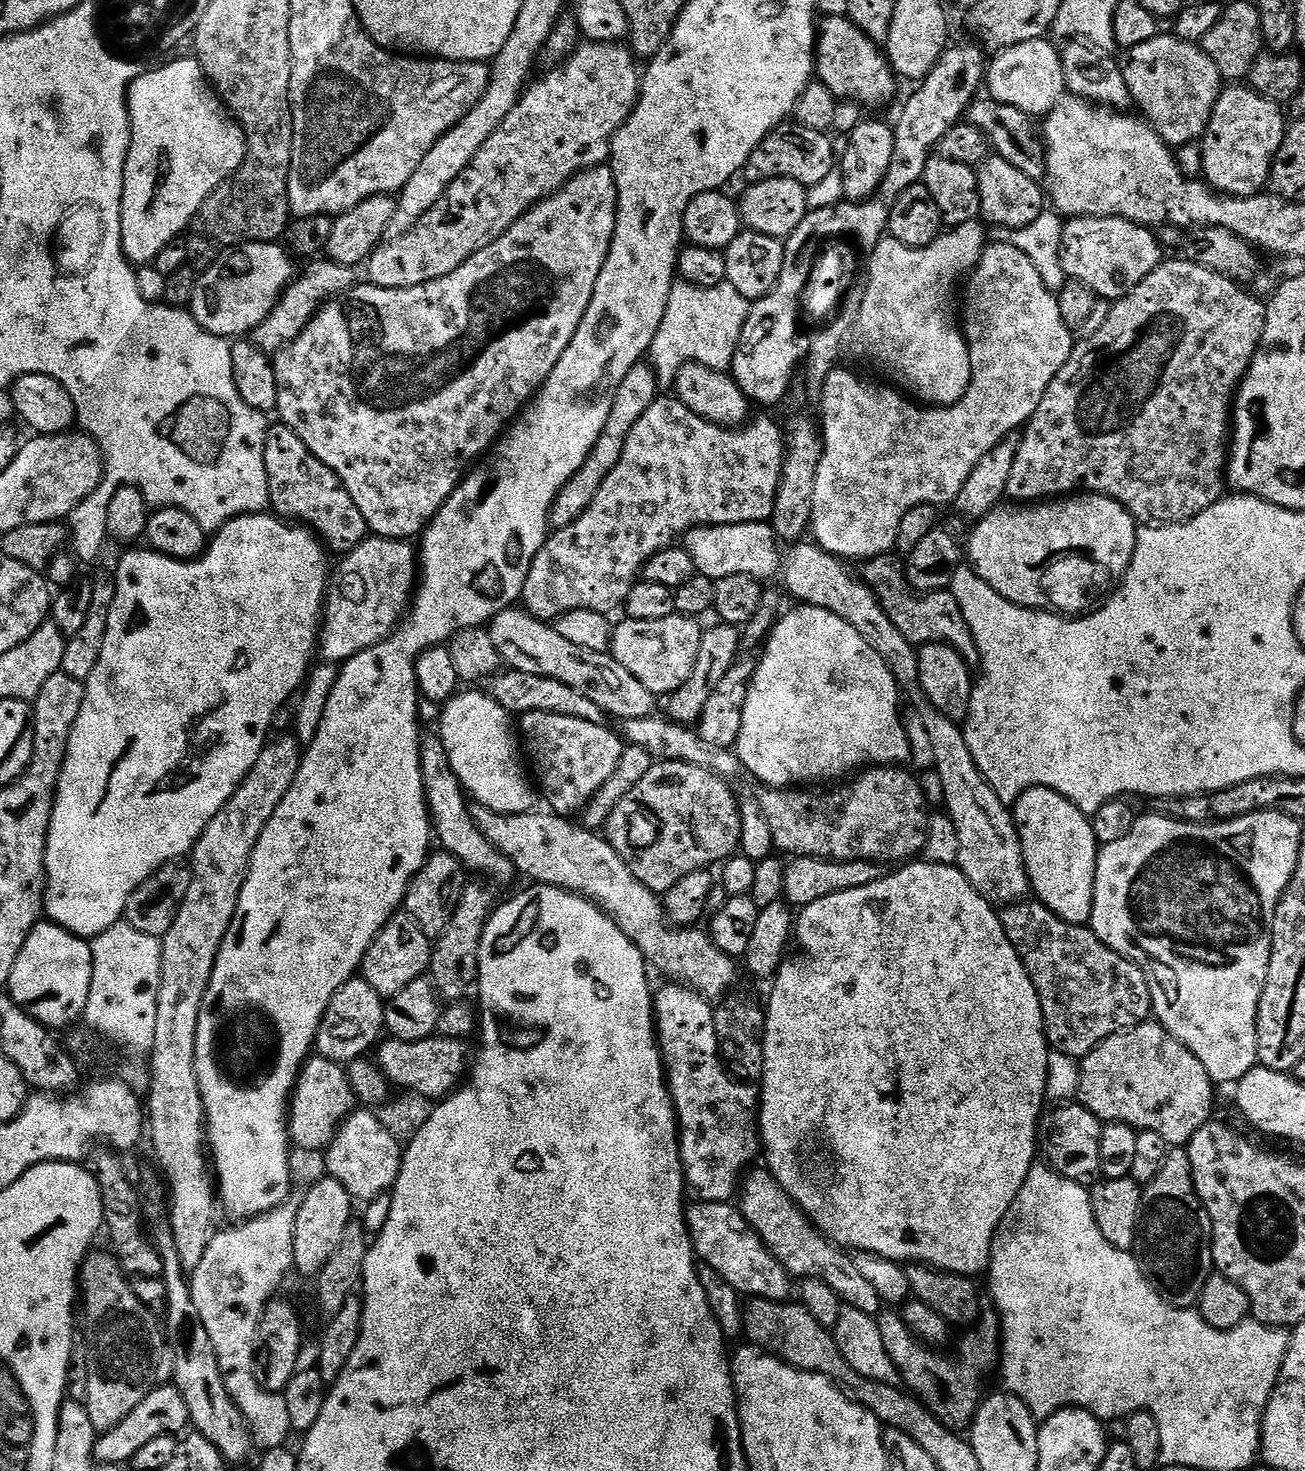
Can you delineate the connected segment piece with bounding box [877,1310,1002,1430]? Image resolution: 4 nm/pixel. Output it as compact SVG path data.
M881 1311L877 1316L877 1324L886 1352L898 1366L903 1385L949 1428L962 1430L969 1427L982 1398L982 1382L988 1372L991 1369L993 1371L999 1363L1002 1339L999 1316L995 1311L985 1311L977 1324L966 1334L969 1335L961 1342L958 1354L948 1358L917 1339L906 1326L903 1317L892 1312L895 1311Z

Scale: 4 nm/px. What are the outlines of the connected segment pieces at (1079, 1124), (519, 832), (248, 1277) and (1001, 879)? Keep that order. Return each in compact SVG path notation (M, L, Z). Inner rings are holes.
M1064 1102L1051 1112L1045 1111L1036 1129L1036 1142L1041 1157L1045 1156L1047 1167L1074 1182L1088 1186L1100 1176L1098 1146L1102 1142L1102 1122L1089 1108L1079 1102Z
M476 806L472 808L472 817L478 830L482 830L484 837L503 856L510 858L512 865L515 866L521 877L529 876L529 881L549 884L555 888L564 888L575 896L583 896L591 904L601 908L620 927L622 934L626 934L626 938L630 938L630 942L634 942L638 946L645 961L655 971L657 968L662 975L668 976L664 978L677 984L685 984L687 988L692 988L712 1002L719 1001L729 995L737 987L737 961L722 950L718 950L718 946L714 946L711 935L705 929L703 932L703 927L677 926L671 923L668 915L664 912L661 897L653 889L647 888L634 875L630 866L626 866L626 862L617 854L614 846L610 846L599 831L583 827L579 823L576 823L577 825L571 824L573 822L571 819L553 814L551 811L540 811L533 810L507 816L492 812L488 808Z
M289 1198L274 1210L264 1212L261 1216L253 1216L251 1220L237 1223L237 1228L228 1228L213 1232L210 1246L206 1246L206 1254L202 1254L202 1262L190 1274L194 1306L198 1306L198 1314L202 1314L202 1322L206 1322L206 1330L210 1334L210 1342L214 1342L214 1350L218 1354L218 1366L222 1370L222 1382L226 1382L226 1390L230 1390L230 1398L242 1410L252 1431L253 1441L261 1444L261 1449L282 1448L289 1443L288 1436L293 1435L290 1426L290 1413L286 1410L283 1395L266 1390L256 1377L256 1339L258 1326L268 1301L277 1295L276 1287L283 1282L288 1271L294 1268L294 1222L298 1218L300 1200Z
M928 706L928 709L921 714L920 720L924 723L921 724L922 730L928 736L930 750L934 754L932 768L942 778L945 794L942 808L953 820L958 834L959 849L955 867L959 868L960 873L968 879L970 886L974 886L974 890L978 890L978 894L982 894L982 898L986 898L993 906L1007 906L1025 899L1029 895L1030 885L1024 865L1020 835L1016 829L1015 815L1010 811L1009 805L1004 804L1002 798L998 798L998 794L994 794L982 770L978 770L978 762L974 762L974 754L970 754L970 746L966 746L963 727L932 706Z

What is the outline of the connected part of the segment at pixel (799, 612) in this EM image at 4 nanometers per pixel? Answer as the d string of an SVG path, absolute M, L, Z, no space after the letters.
M805 604L796 606L793 612L787 612L785 611L776 621L775 628L763 645L762 653L764 652L764 657L762 655L759 657L756 673L746 698L746 710L742 714L742 730L734 749L736 755L740 758L743 771L749 772L754 779L761 780L764 786L769 789L788 790L793 786L815 785L812 784L815 780L837 779L836 781L839 781L844 778L839 778L839 776L844 776L847 772L856 774L873 766L903 765L904 759L907 761L911 757L912 748L908 744L909 729L904 728L899 714L896 713L896 707L899 706L900 700L902 701L902 693L894 674L890 674L886 662L882 662L882 658L878 658L874 646L870 646L870 642L866 642L866 638L862 638L862 634L858 634L858 630L854 630L854 626L850 626L850 622L838 618L838 614L834 614L825 608L815 608L812 604Z

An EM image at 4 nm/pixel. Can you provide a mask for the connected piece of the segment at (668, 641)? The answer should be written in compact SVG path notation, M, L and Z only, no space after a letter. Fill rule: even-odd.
M679 614L654 618L654 622L621 620L621 624L617 623L612 629L610 655L658 698L667 698L678 691L694 671L694 662L698 662L698 646L702 646L701 621Z

